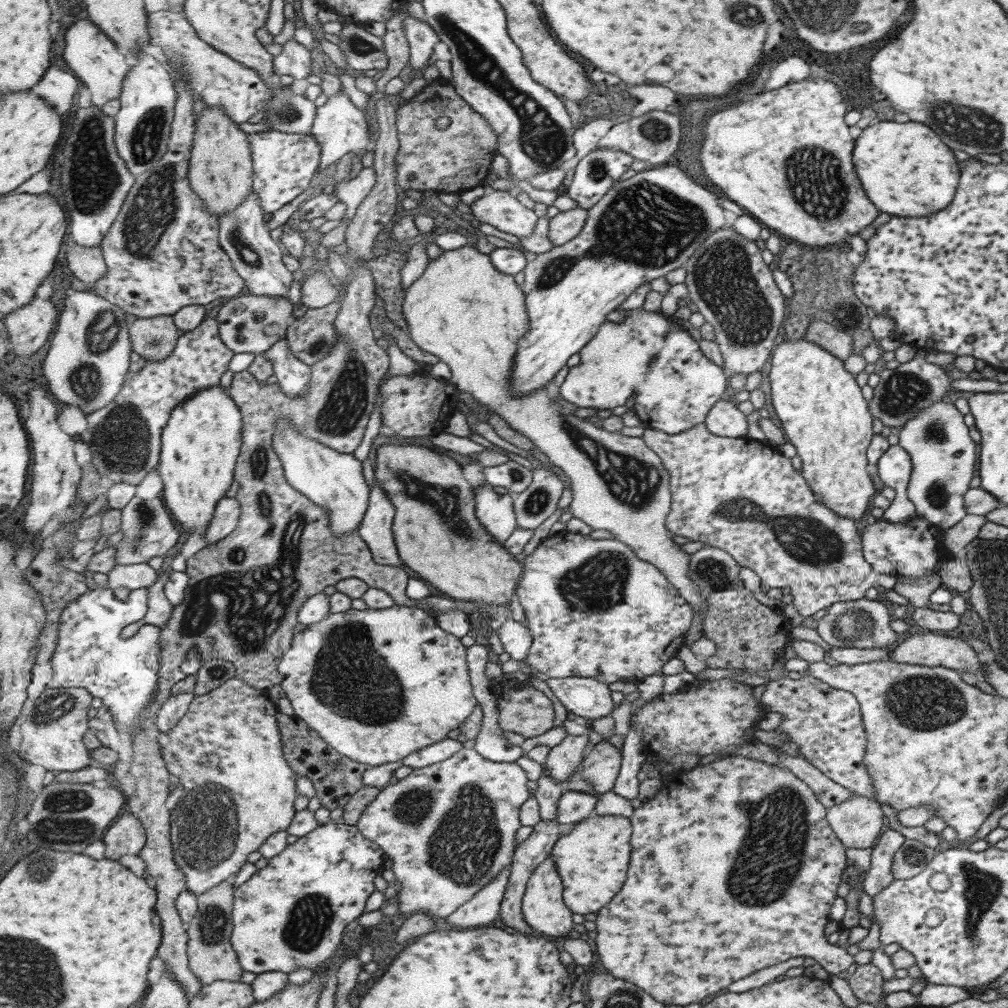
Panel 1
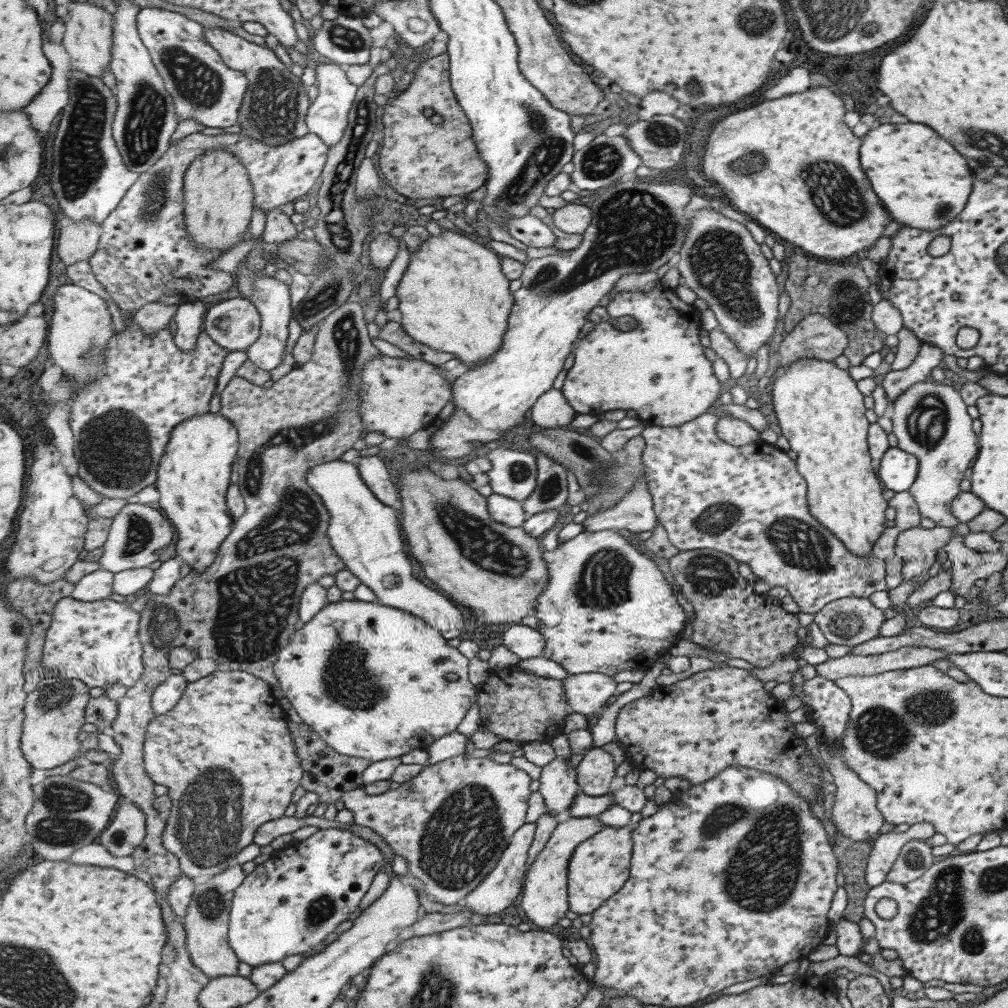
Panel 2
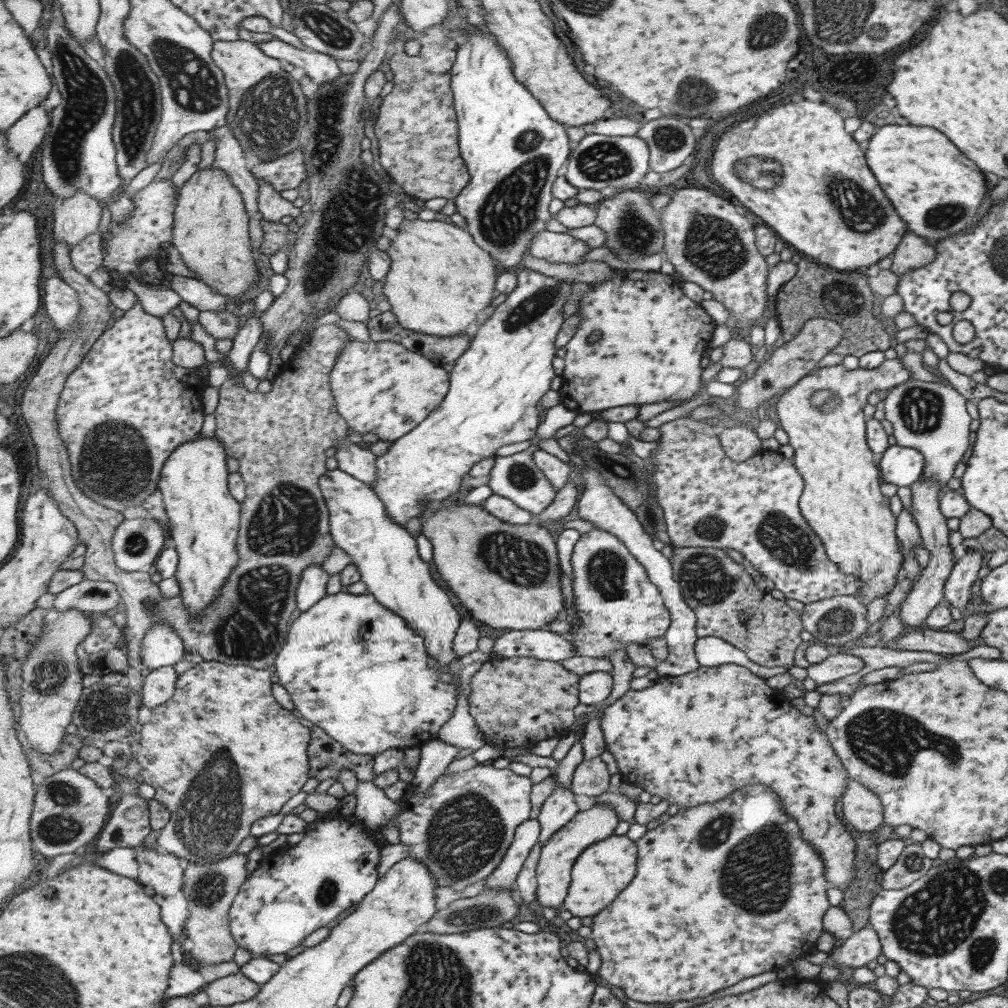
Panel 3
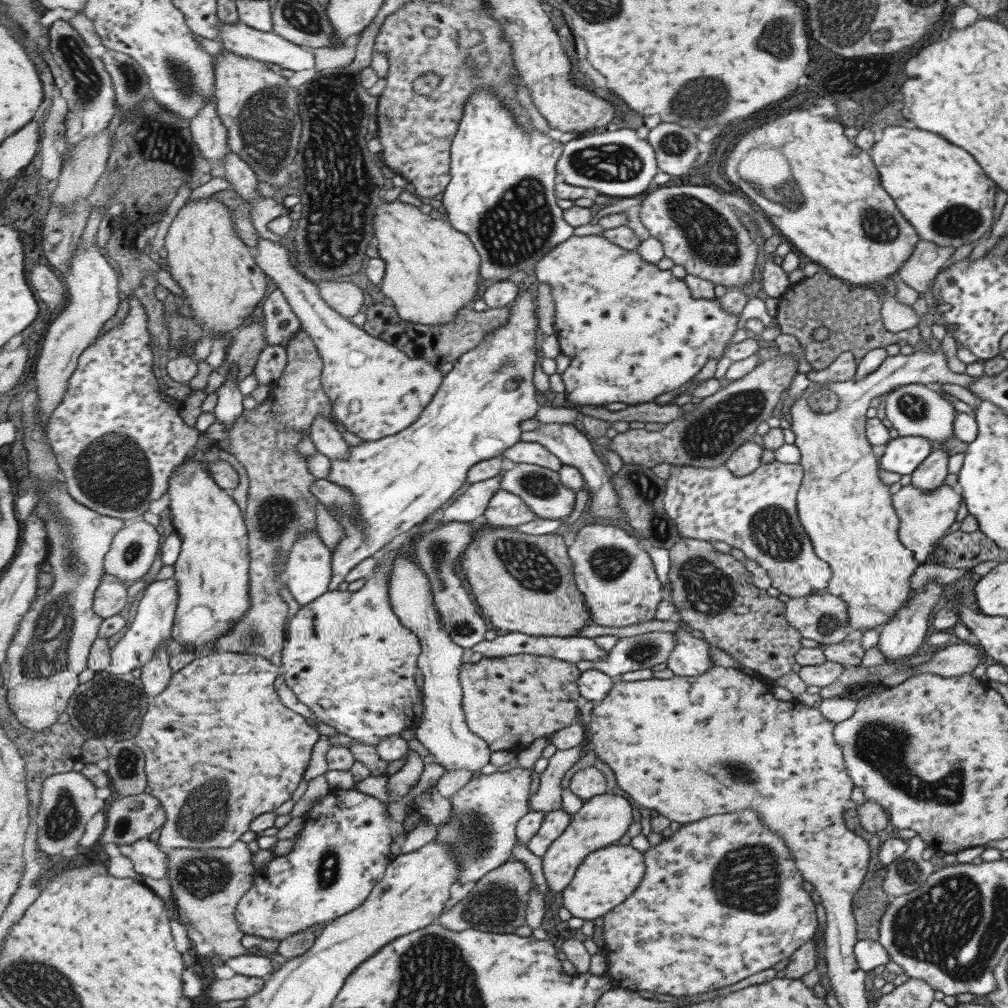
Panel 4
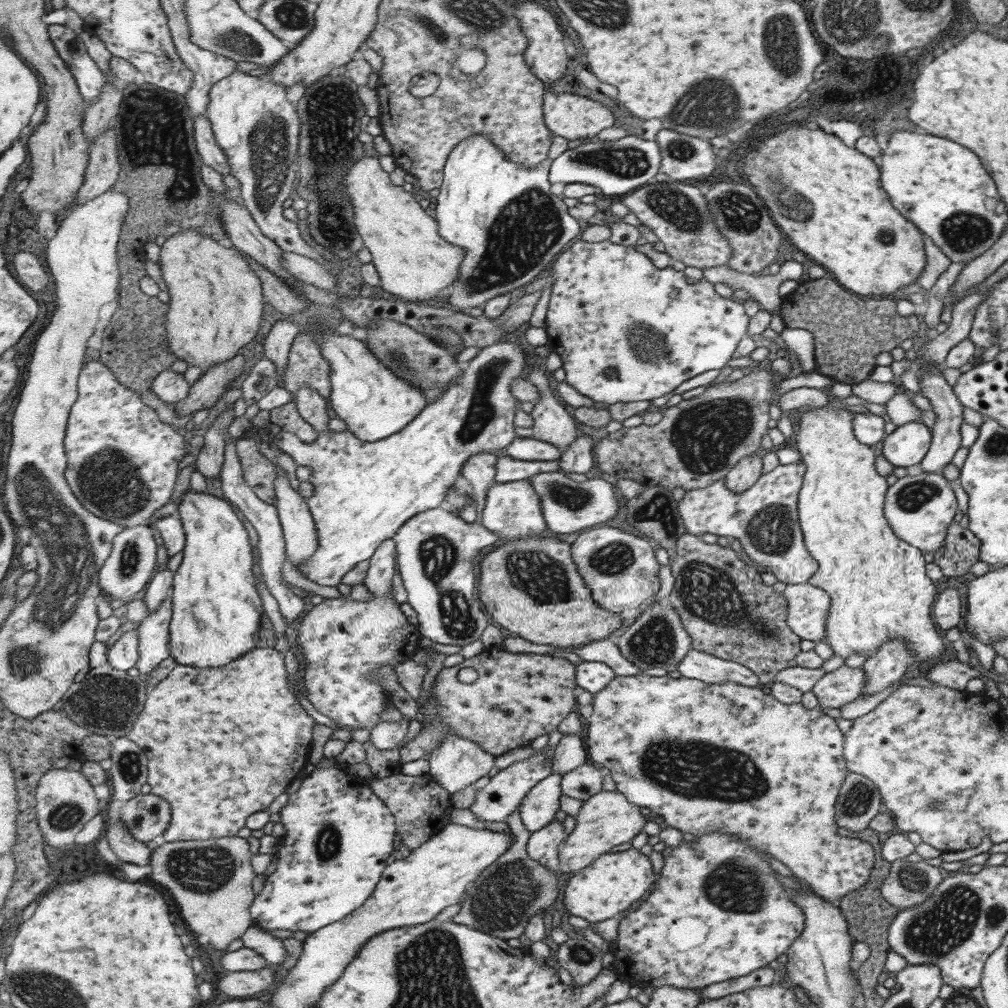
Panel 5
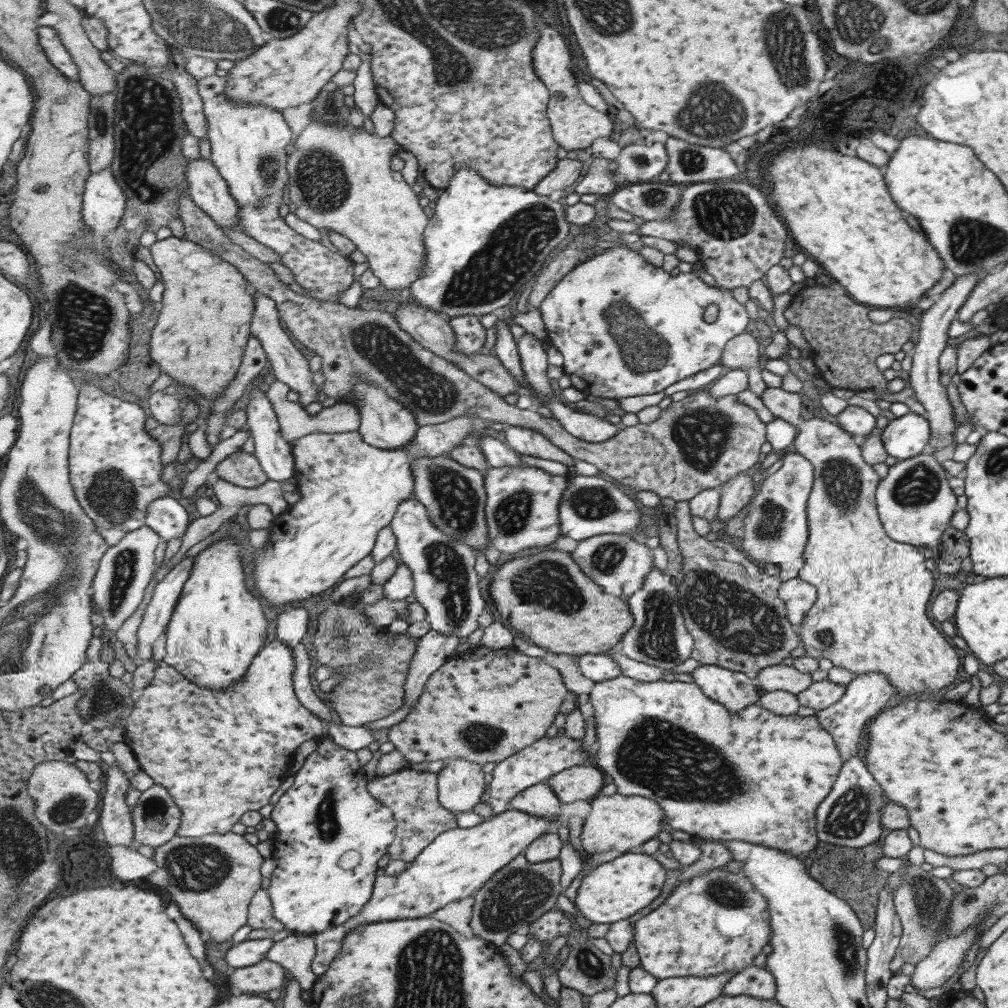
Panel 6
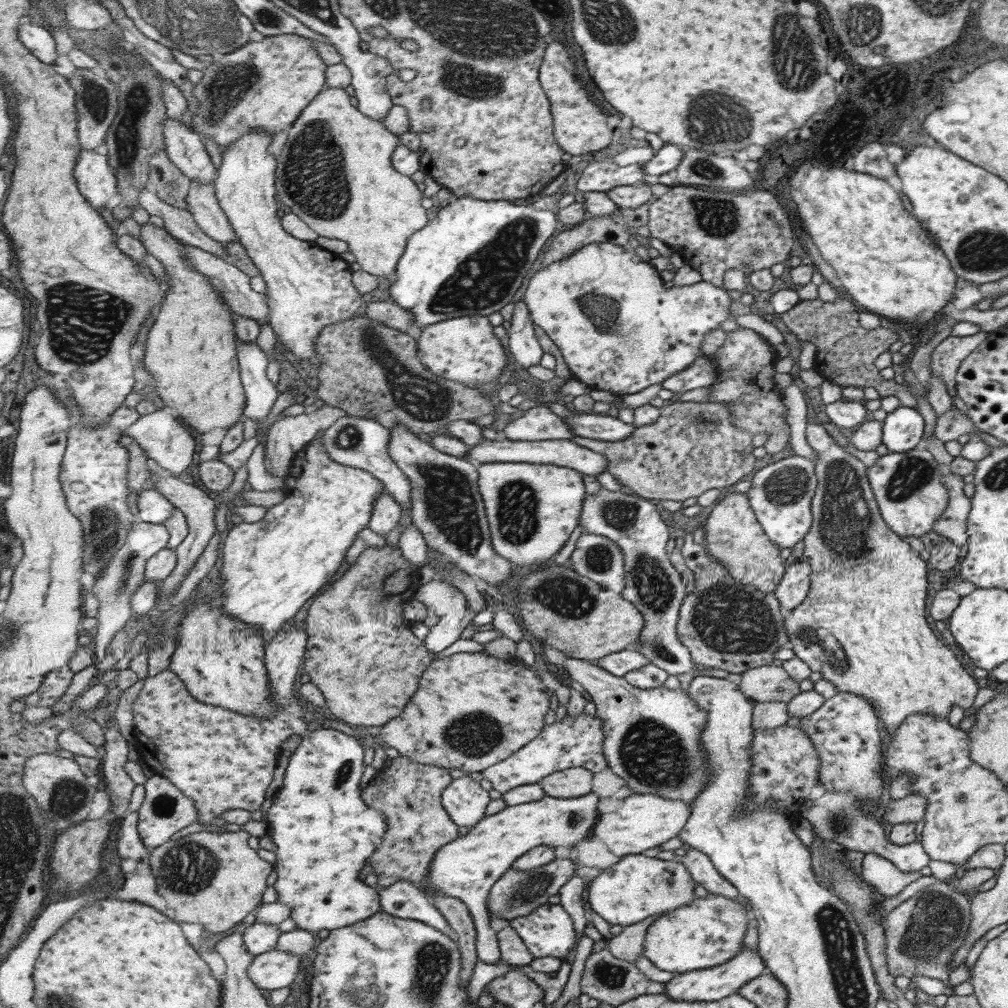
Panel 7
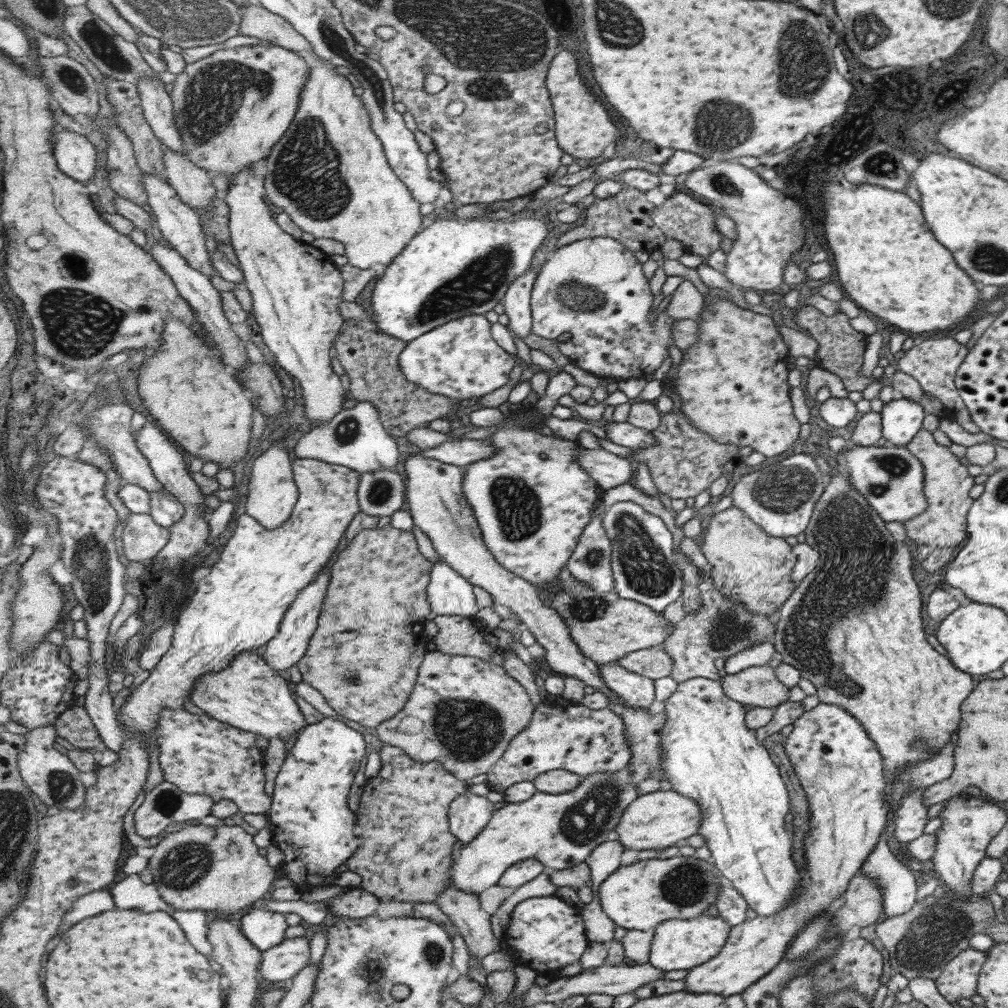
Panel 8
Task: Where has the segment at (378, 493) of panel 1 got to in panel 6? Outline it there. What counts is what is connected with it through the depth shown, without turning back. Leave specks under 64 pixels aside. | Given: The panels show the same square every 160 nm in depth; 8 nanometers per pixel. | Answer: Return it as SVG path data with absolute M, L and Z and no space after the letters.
M257 290L254 292L254 295L257 306L254 310L254 320L251 323L251 330L261 341L267 353L274 376L281 382L288 384L293 391L296 391L300 395L299 404L307 406L307 404L319 402L317 400L317 391L320 387L314 384L314 374L311 373L311 368L309 368L309 360L305 358L301 350L297 349L295 342L291 340L291 336L283 330L278 304L271 297Z

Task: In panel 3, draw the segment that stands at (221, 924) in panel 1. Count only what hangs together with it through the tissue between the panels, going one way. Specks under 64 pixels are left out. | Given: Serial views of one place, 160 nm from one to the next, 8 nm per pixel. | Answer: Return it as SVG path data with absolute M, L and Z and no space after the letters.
M233 853L227 858L211 864L185 862L182 890L190 908L186 930L188 938L193 943L192 958L202 965L233 962L238 942L231 932L230 910L249 876L246 854Z

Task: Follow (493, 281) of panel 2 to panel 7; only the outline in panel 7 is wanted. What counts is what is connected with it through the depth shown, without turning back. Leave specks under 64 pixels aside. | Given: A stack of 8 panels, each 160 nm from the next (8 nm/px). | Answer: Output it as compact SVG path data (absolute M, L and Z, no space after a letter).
M328 86L295 121L286 144L283 155L277 158L277 187L281 202L320 236L348 242L349 251L364 271L392 280L410 238L430 224L427 209L421 204L425 194L409 176L393 168L394 152L401 144L399 136L389 132L381 121L353 106L351 96L344 88Z

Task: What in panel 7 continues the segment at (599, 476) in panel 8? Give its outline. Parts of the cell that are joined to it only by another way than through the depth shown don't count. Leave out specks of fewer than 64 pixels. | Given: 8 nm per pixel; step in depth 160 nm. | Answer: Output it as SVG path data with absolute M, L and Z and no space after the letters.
M498 437L495 440L485 439L483 442L471 447L466 454L469 461L478 463L496 462L526 462L539 464L552 464L557 467L567 467L581 472L584 476L599 477L601 473L608 470L608 458L590 448L582 447L571 439L565 440L544 440L544 441L516 441L505 437Z

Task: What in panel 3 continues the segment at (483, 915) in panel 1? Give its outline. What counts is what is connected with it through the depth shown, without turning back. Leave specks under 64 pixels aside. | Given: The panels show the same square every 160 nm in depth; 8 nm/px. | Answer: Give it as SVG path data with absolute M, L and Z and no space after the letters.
M530 819L518 826L513 844L509 847L498 869L485 881L483 888L516 890L516 880L520 870L524 867L534 846L539 842L539 834L541 834L541 824L537 819Z

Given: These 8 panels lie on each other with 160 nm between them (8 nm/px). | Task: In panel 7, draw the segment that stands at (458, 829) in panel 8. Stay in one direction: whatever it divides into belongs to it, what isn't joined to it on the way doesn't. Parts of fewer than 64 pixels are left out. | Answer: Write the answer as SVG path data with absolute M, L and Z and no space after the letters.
M464 773L455 775L451 786L445 789L442 796L443 806L455 824L471 829L485 818L489 802L489 792L481 788L479 781Z

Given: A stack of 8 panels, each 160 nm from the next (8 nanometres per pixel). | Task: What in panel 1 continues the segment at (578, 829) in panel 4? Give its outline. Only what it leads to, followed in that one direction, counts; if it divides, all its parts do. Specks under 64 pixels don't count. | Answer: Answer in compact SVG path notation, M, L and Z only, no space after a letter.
M548 855L532 874L522 902L522 911L526 921L541 935L565 936L573 930L574 911L570 909L570 906L567 906L564 898L564 882L559 874L555 859L551 855Z

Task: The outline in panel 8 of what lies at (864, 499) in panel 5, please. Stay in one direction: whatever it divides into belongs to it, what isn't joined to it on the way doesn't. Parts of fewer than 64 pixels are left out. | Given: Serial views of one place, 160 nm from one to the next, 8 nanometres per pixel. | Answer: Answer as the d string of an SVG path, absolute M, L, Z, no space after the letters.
M831 468L835 473L828 478L825 489L821 493L821 497L815 502L809 523L805 527L805 544L811 546L818 554L818 561L815 568L805 577L803 577L794 587L789 598L784 600L780 607L780 615L777 624L774 625L773 646L775 652L781 656L781 663L793 665L803 680L809 680L815 687L818 700L820 702L841 706L863 727L867 736L879 751L879 757L885 768L885 776L894 782L894 778L898 776L898 770L910 762L918 760L927 760L927 752L925 750L917 750L917 747L911 747L910 742L914 740L922 740L926 744L929 751L937 751L947 741L954 737L958 722L960 719L960 710L964 698L973 690L975 681L971 679L971 675L957 670L949 659L935 651L927 640L926 634L921 626L921 594L919 588L913 582L913 572L919 573L913 558L913 554L903 542L897 542L883 525L885 522L867 505L867 501L863 496L859 495L851 485L849 485L849 473L846 468Z

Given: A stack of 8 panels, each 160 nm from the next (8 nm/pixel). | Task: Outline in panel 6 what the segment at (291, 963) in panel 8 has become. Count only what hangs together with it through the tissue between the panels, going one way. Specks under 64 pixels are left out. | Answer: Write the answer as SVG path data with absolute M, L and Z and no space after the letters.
M263 959L258 965L230 971L229 986L232 990L243 990L243 994L255 995L280 990L286 984L285 970L282 964Z

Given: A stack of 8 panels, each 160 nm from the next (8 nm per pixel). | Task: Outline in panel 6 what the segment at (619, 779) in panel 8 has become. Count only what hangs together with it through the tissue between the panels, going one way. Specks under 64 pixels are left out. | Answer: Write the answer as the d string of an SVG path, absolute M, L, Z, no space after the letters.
M509 808L507 812L491 815L474 827L457 827L444 832L418 858L409 863L401 875L378 876L371 900L361 913L341 926L313 935L317 953L311 966L312 972L317 977L327 974L327 970L330 970L342 953L346 934L351 929L374 922L427 917L452 902L474 896L499 870L523 855L533 840L558 827L557 820Z

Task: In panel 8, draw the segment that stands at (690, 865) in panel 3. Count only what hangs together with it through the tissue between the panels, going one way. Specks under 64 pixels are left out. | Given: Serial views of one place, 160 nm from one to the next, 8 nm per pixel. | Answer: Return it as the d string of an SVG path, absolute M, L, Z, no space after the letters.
M707 913L697 918L675 918L662 922L656 929L650 950L650 964L672 976L679 975L683 970L689 972L718 956L729 938L731 928L721 915L713 917Z

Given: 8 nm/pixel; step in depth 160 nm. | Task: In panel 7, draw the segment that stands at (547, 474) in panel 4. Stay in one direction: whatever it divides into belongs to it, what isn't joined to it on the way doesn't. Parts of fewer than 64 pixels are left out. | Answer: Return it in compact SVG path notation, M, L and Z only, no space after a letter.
M601 488L597 495L587 494L583 501L583 513L579 524L583 526L583 532L597 533L613 539L626 552L626 588L621 593L638 606L646 619L637 649L651 664L671 675L695 675L698 671L695 669L694 659L678 634L682 606L689 594L682 573L667 553L667 544L673 538L674 532L661 518L660 511L654 500Z

